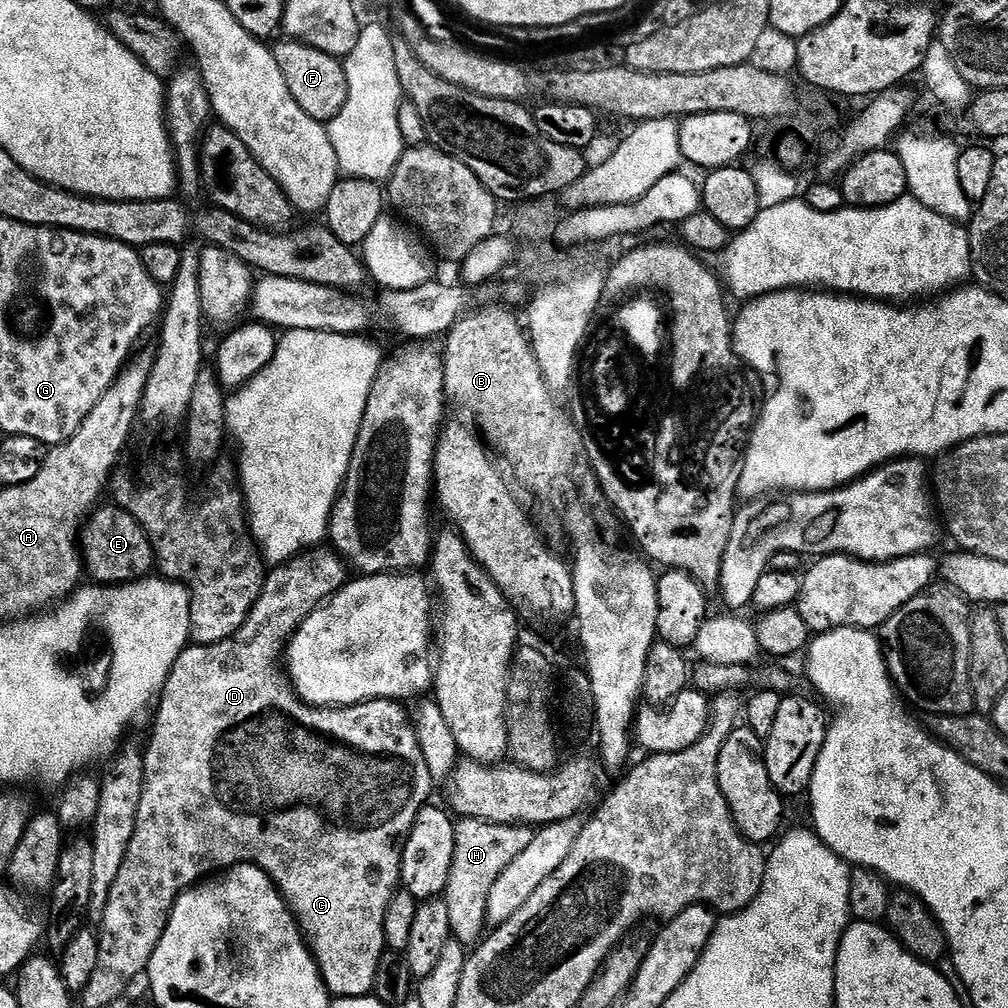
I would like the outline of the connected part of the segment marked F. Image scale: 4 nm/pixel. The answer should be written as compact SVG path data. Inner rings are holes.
M284 38L277 48L271 49L270 60L275 68L282 70L282 78L286 80L286 87L294 102L298 102L298 106L302 106L302 110L306 110L310 118L327 122L338 115L346 100L348 87L344 77L344 65L337 57L317 48L310 48L301 40Z

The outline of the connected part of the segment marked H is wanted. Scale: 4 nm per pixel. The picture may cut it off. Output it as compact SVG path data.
M457 819L455 821L456 837L452 843L452 865L448 871L448 882L444 886L442 900L449 908L449 926L451 935L465 946L472 946L485 935L487 900L491 887L499 876L531 844L533 829L515 824L489 824L482 820Z

